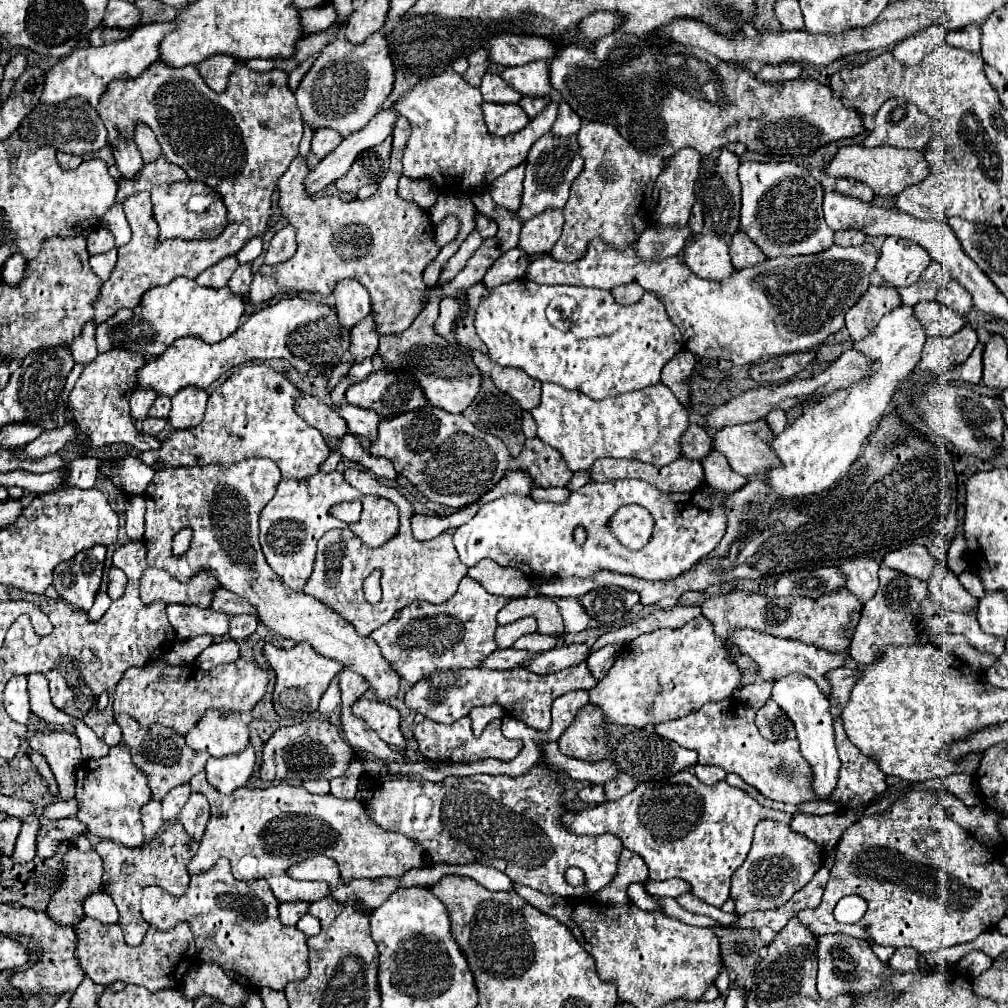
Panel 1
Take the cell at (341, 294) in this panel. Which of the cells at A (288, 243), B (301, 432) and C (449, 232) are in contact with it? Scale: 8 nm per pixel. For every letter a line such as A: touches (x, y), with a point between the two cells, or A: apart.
A: apart
B: apart
C: apart

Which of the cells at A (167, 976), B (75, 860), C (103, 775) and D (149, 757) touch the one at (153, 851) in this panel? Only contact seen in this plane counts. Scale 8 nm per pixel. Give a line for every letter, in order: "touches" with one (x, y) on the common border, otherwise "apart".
A: touches (124, 938)
B: touches (102, 865)
C: touches (121, 843)
D: apart

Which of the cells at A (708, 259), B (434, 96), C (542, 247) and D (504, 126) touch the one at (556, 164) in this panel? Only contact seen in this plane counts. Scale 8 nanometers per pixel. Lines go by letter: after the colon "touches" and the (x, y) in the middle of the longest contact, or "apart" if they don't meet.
A: apart
B: touches (534, 143)
C: touches (541, 213)
D: apart

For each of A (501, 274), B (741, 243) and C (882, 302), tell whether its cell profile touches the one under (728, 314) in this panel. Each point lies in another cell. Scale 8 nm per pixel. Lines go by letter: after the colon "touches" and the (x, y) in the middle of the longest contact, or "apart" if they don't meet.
A: touches (528, 266)
B: touches (751, 265)
C: touches (854, 304)

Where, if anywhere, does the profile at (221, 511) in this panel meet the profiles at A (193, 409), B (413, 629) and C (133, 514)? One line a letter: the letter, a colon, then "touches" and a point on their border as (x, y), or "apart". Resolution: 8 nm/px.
A: apart
B: touches (384, 657)
C: touches (144, 517)

